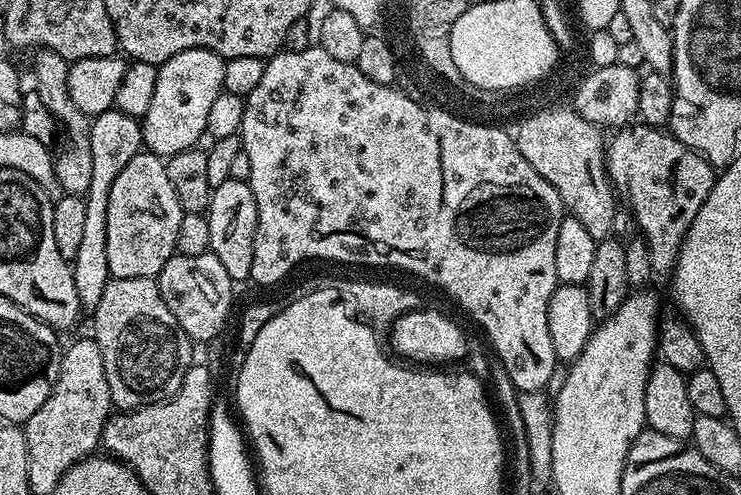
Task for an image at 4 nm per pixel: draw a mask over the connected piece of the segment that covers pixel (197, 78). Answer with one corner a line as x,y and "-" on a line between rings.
191,48
174,54
158,67
158,86
154,86
154,99
150,110
142,117
143,147
155,156
167,158
187,148
197,147
208,131
206,118
214,98
224,91
222,70
224,57
209,48

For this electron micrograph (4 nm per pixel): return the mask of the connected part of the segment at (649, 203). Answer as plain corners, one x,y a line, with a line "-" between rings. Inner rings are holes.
643,122
625,126
606,144
608,179
615,191
624,196
650,250
650,266
657,277
671,273
682,242
698,218
718,172
704,156
687,148
671,131
650,128

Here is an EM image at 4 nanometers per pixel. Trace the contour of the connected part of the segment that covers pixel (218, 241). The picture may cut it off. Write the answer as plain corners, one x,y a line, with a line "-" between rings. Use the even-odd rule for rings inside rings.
229,178
212,189
206,213
210,222
210,250
222,262
226,274
234,282
251,281
254,266
254,234
258,230
258,206
247,180

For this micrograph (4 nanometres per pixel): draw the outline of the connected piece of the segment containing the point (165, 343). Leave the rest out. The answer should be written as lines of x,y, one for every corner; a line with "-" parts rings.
153,277
109,279
106,290
102,290
102,302
98,302
98,306
91,313
91,316
93,332
91,332
91,335
94,337
98,350
102,354
102,366
106,366
106,382
110,382
110,398
117,409
131,410
133,408
141,408
144,404
150,404
157,400
167,400
169,396
173,396
178,391
182,386
182,378
186,378
189,368
194,363
194,357
192,357
194,342
178,327
178,318
174,318
174,314
170,314
170,310
160,293
159,283

